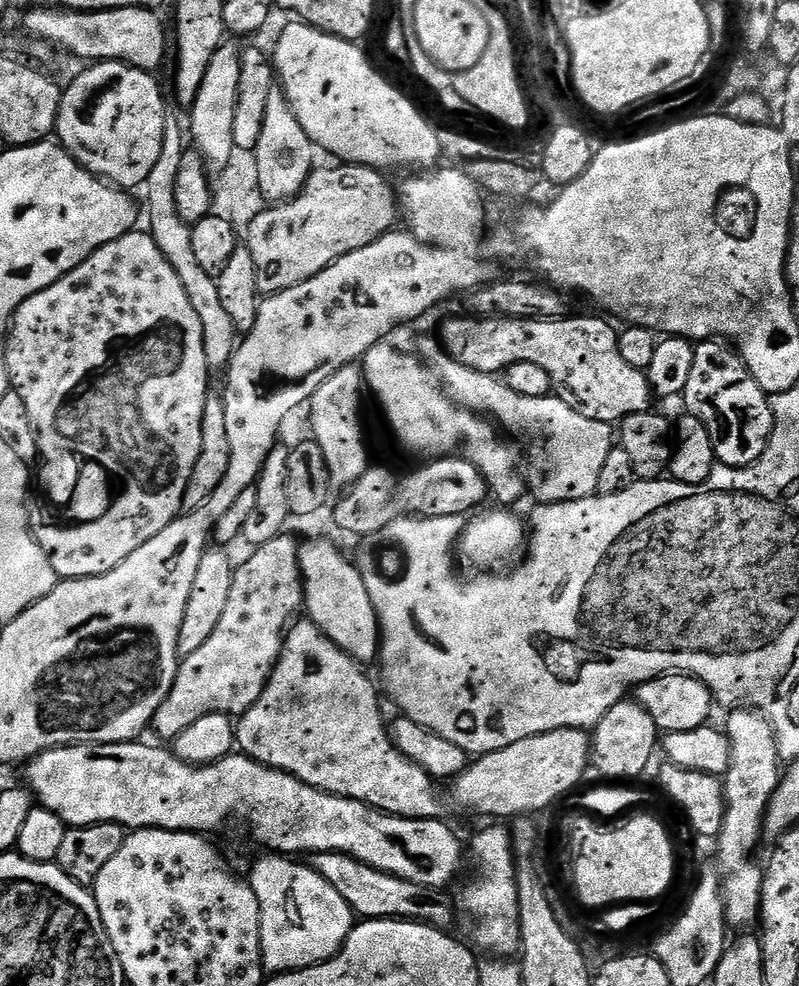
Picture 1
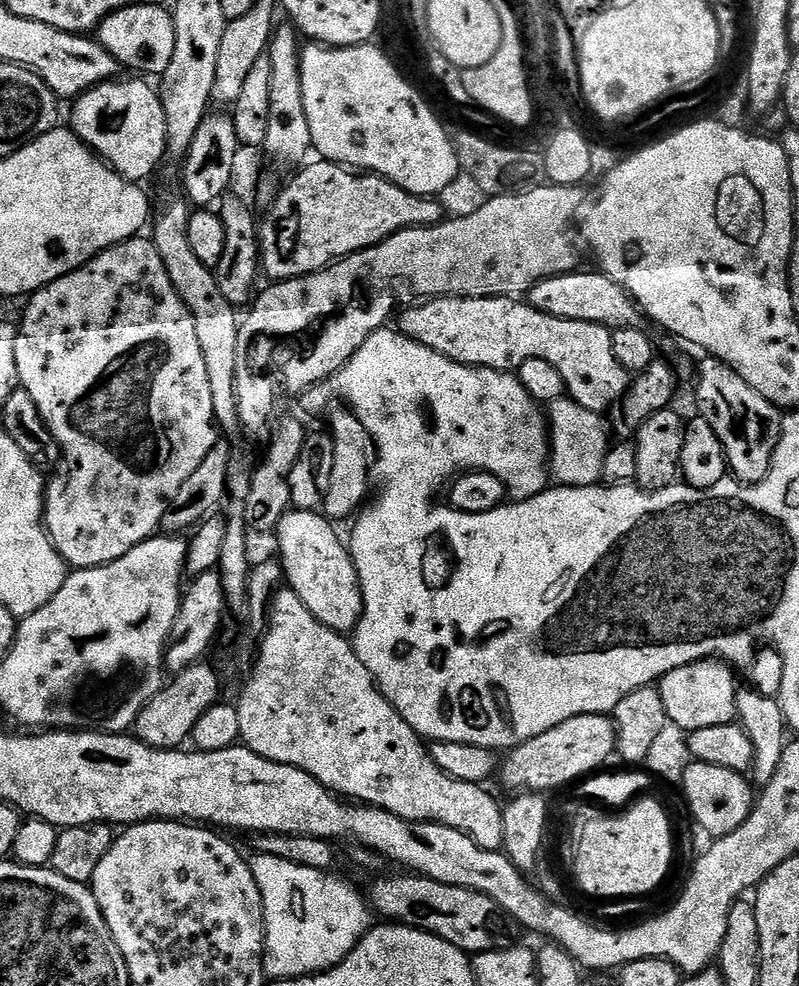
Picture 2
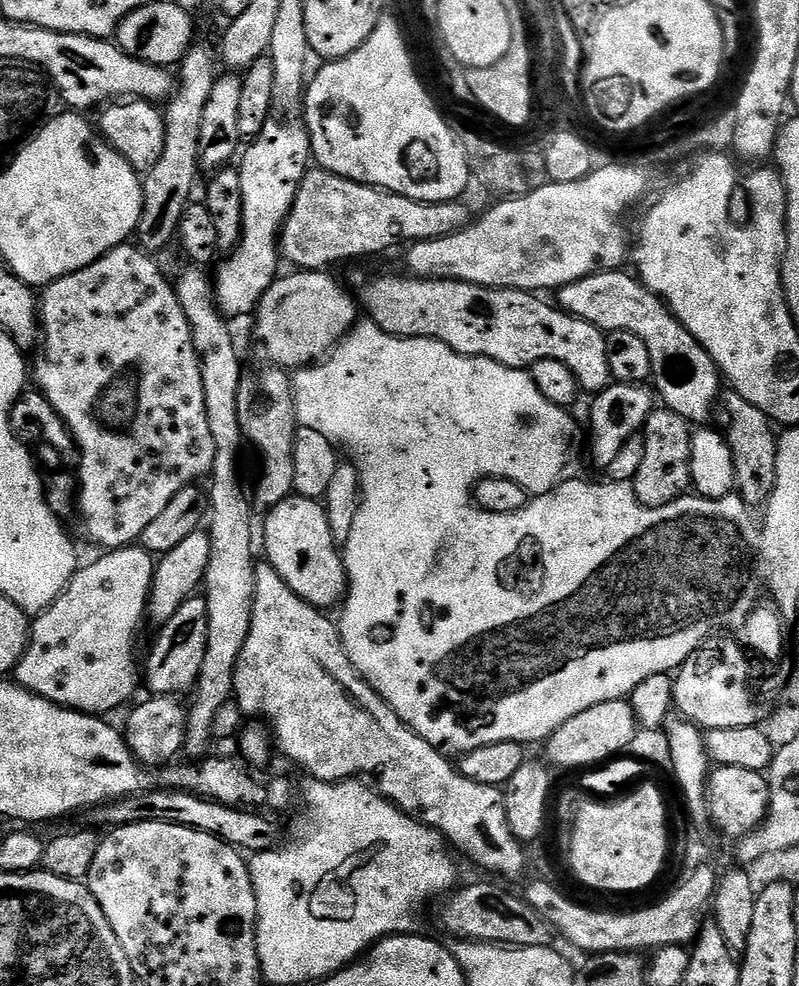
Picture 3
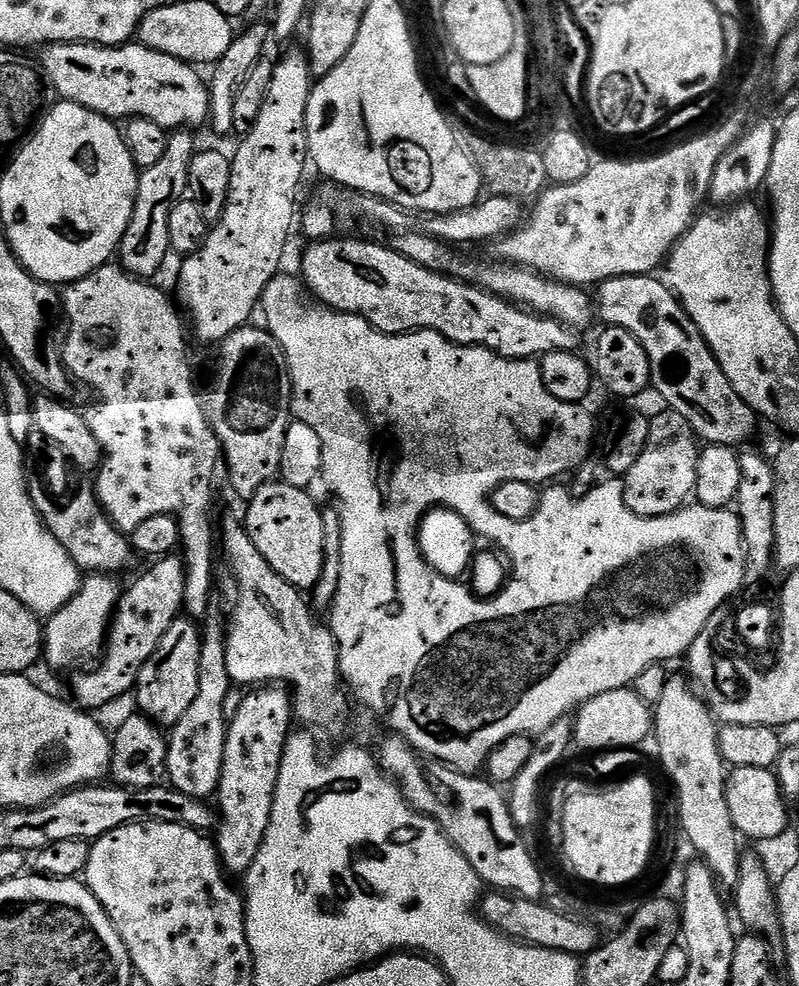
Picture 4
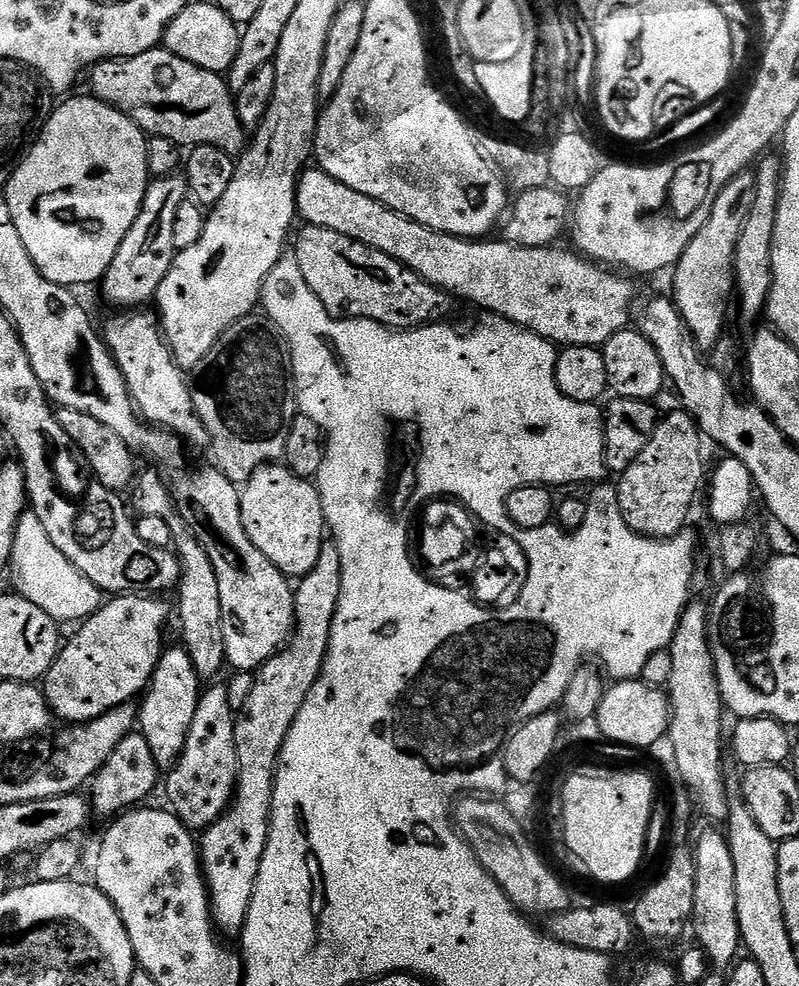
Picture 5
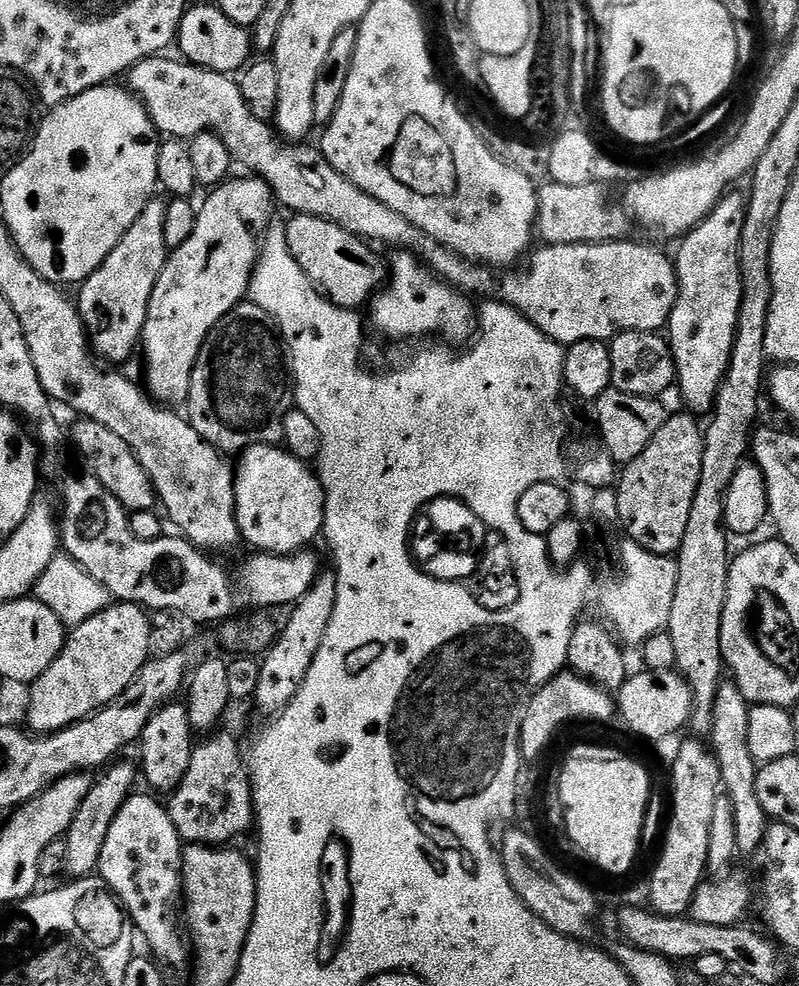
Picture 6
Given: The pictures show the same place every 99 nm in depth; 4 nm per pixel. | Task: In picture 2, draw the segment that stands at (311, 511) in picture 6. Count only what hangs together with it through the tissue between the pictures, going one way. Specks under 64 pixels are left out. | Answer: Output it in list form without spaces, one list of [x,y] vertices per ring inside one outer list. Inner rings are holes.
[[[289,510],[276,527],[274,539],[280,543],[279,563],[284,570],[284,580],[298,598],[330,630],[348,634],[355,629],[364,612],[364,599],[360,579],[352,561],[351,551],[340,541],[337,525],[319,511]]]

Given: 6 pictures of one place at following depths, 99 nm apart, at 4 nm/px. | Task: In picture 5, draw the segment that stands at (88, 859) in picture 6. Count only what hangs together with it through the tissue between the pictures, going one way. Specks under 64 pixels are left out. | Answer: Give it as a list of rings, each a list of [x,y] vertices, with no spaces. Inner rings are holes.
[[[134,730],[106,758],[106,762],[96,771],[96,775],[90,781],[90,803],[93,813],[97,817],[108,816],[116,818],[121,814],[143,805],[144,800],[156,788],[156,783],[162,780],[162,769],[158,762],[154,762],[154,753],[150,751],[150,742]],[[161,775],[161,776],[160,776]]]

